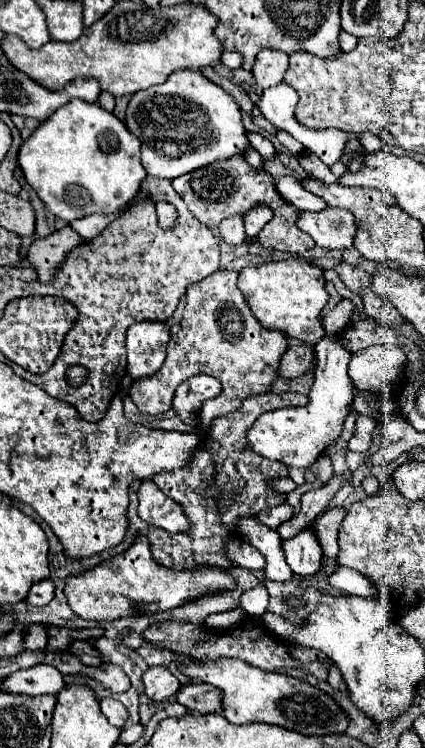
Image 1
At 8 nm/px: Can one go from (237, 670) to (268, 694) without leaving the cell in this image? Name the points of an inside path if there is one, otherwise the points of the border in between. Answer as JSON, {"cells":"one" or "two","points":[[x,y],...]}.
{"cells":"one","points":[[249,689]]}

